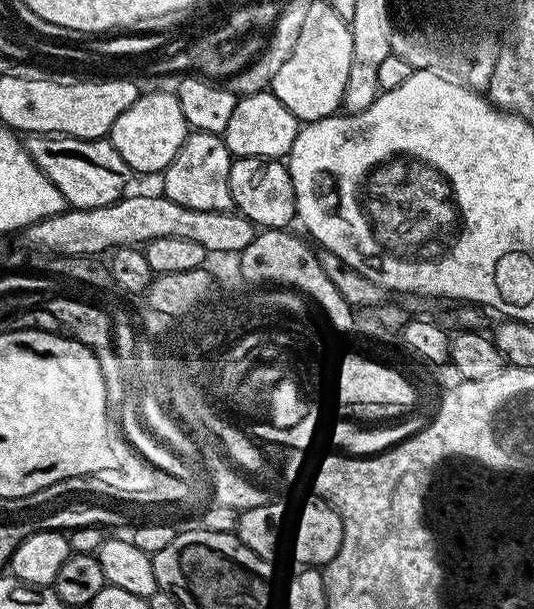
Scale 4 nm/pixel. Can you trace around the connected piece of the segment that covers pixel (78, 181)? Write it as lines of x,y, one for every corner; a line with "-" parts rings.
30,135
25,143
36,166
59,188
60,194
72,209
97,209
115,203
122,197
124,186
133,174
112,142
105,138

